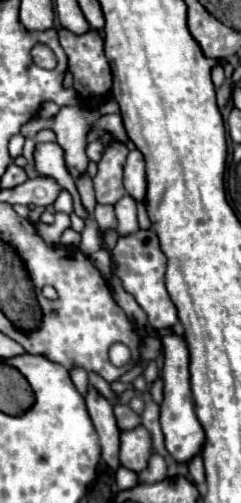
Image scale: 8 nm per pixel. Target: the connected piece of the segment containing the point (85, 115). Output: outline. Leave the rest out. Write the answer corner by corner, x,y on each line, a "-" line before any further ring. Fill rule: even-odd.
63,106
53,120
45,118
31,118
23,128
21,134
24,137
34,137
39,130
51,128
57,134
57,144
65,152
65,164
73,178
79,178
87,172
87,132
99,118
97,110
87,110
85,106

